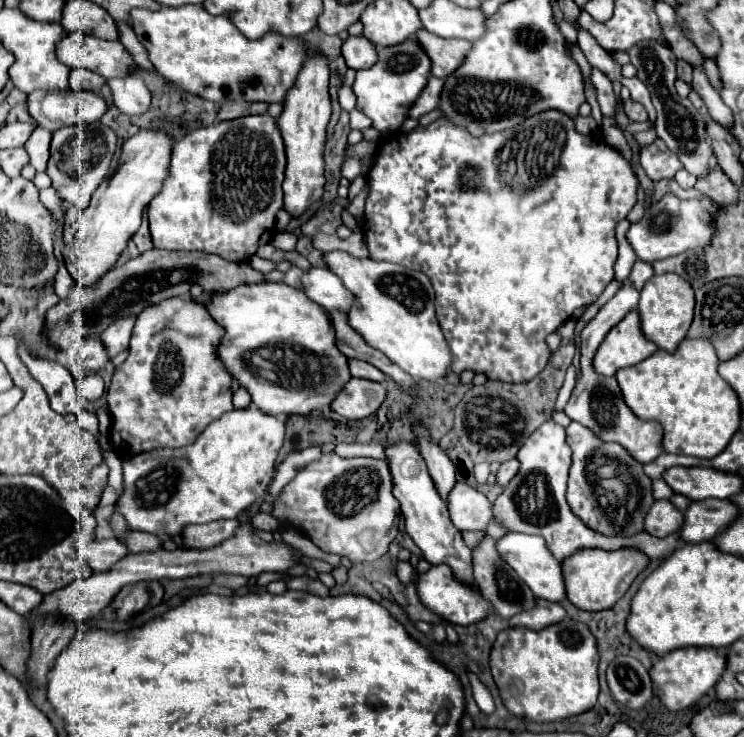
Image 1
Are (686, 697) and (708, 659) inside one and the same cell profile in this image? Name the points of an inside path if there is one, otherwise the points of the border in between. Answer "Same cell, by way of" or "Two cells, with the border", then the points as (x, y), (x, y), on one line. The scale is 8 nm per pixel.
Same cell, by way of (701, 682)

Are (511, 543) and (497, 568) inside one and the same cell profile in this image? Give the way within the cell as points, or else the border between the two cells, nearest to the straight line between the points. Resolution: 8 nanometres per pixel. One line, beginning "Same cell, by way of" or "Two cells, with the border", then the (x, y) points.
Two cells, with the border (495, 541), (498, 554), (530, 587), (530, 590), (532, 590), (537, 598)

